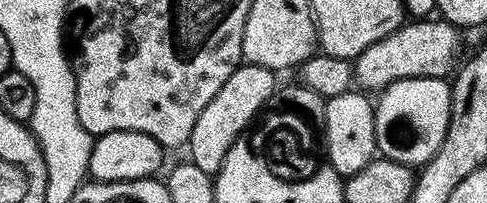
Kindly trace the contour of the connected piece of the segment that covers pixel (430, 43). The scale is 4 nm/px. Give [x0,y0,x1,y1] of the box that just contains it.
[354,20,461,92]

